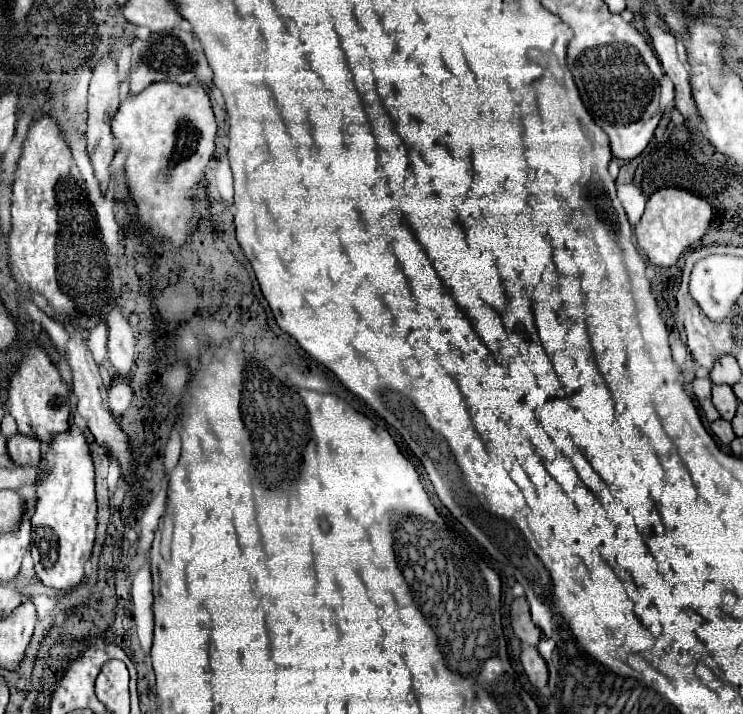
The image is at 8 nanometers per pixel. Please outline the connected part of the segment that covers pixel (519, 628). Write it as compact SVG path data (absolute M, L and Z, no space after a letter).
M515 598L511 604L511 626L515 630L515 634L519 636L521 642L537 646L541 632L539 628L531 622L531 614L529 614L529 604L527 598Z

